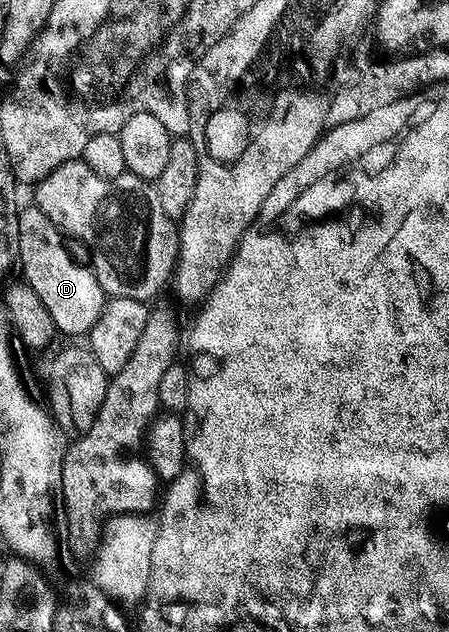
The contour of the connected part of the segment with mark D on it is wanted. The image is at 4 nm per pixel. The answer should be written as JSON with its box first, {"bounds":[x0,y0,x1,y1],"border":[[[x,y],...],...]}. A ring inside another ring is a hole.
{"bounds":[16,205,106,336],"border":[[[28,205],[24,212],[16,215],[18,225],[18,267],[24,270],[23,282],[38,293],[38,301],[46,305],[46,313],[54,321],[57,332],[63,335],[87,336],[102,313],[106,296],[98,285],[96,272],[91,266],[75,263],[70,252],[64,248],[65,240],[57,229],[35,205]]]}

